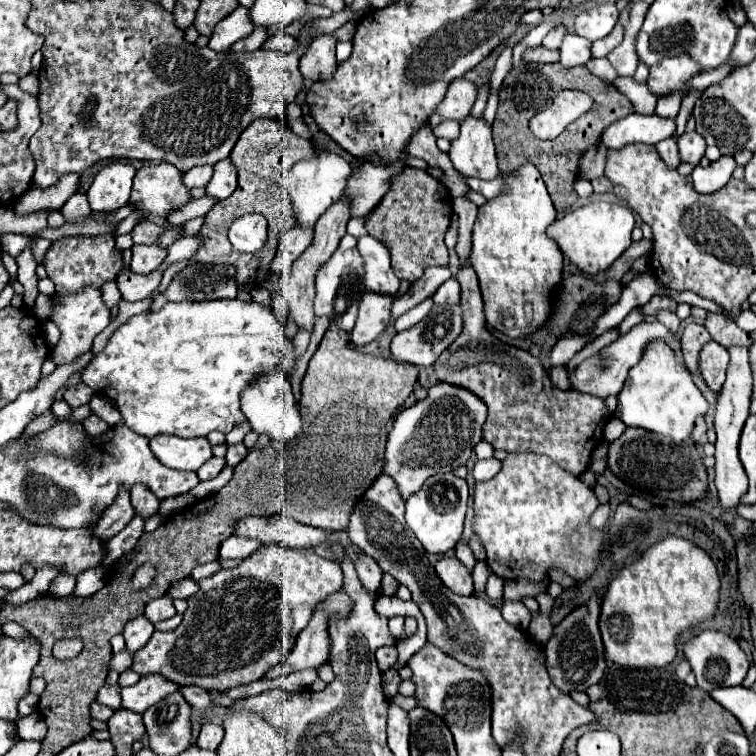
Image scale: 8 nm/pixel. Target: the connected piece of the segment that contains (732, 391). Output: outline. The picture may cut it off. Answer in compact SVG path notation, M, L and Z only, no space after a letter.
M729 347L729 369L727 369L727 381L723 383L723 389L717 395L717 409L713 417L715 433L717 433L717 451L715 451L715 485L719 491L719 499L725 507L725 511L733 511L739 505L741 495L747 491L747 475L741 465L737 445L739 445L739 435L743 429L745 419L749 417L751 402L751 366L749 362L749 351L745 347Z

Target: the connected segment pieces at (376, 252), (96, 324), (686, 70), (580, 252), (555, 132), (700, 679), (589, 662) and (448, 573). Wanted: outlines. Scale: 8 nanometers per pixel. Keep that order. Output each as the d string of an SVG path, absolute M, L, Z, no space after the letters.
M365 235L359 239L359 251L365 259L365 287L367 291L383 293L395 297L399 289L399 279L391 271L391 255L385 243Z
M85 287L75 295L55 295L53 301L55 301L55 315L51 317L51 321L55 321L55 325L61 331L61 341L53 349L53 361L55 365L73 363L77 355L91 349L93 339L109 325L109 309L101 301L101 291L95 287Z
M689 55L667 57L651 67L647 87L655 97L667 95L671 91L687 93L687 81L699 73L697 63L689 59Z
M591 201L565 217L557 219L547 227L547 235L559 245L561 253L575 263L583 273L597 275L613 265L615 259L623 255L623 251L631 245L631 231L635 227L633 213L625 205L615 205L607 201Z
M569 89L561 91L551 103L551 107L539 111L529 121L529 127L533 135L539 139L555 139L569 123L587 113L593 107L593 103L593 99L582 91Z
M703 631L695 639L691 639L685 645L685 655L687 655L687 661L691 663L695 677L697 677L697 687L701 687L705 691L713 691L717 687L741 685L743 679L747 677L747 671L749 671L747 655L739 647L739 643L719 631Z
M591 597L591 601L585 607L579 607L571 611L557 627L549 643L545 645L547 653L547 671L551 681L565 693L571 691L587 691L591 685L599 683L603 677L607 663L603 657L603 643L601 643L601 633L597 627L599 621L599 603L601 597Z
M443 557L435 563L437 577L457 595L473 595L473 581L469 571L459 563L457 557Z

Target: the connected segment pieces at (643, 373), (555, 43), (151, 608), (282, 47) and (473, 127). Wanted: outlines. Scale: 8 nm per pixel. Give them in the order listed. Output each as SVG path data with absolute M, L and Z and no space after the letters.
M655 339L653 343L649 343L649 347L645 347L641 363L637 363L629 371L625 387L617 395L617 399L619 419L627 427L643 427L647 431L669 435L675 443L691 437L695 419L707 413L707 401L693 383L691 373L675 359L675 353L663 339Z
M559 25L559 27L555 27L553 31L549 31L547 33L547 37L543 39L543 45L547 47L547 49L557 49L559 45L561 45L561 39L567 35L567 29L563 27L563 25Z
M163 595L161 599L155 599L155 601L149 601L149 603L147 603L145 617L147 617L151 623L169 619L169 617L173 617L173 615L175 615L175 607L173 607L173 601L169 601L167 595Z
M277 31L271 39L267 39L263 43L263 49L273 49L273 51L285 51L285 53L289 53L289 51L295 49L295 45L297 45L295 37L287 35L285 31Z
M467 117L461 121L461 133L451 141L449 157L455 169L465 177L495 179L499 175L491 125L483 119Z

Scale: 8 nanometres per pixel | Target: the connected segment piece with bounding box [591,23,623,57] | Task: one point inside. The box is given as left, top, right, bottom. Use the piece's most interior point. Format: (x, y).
(602, 48)

